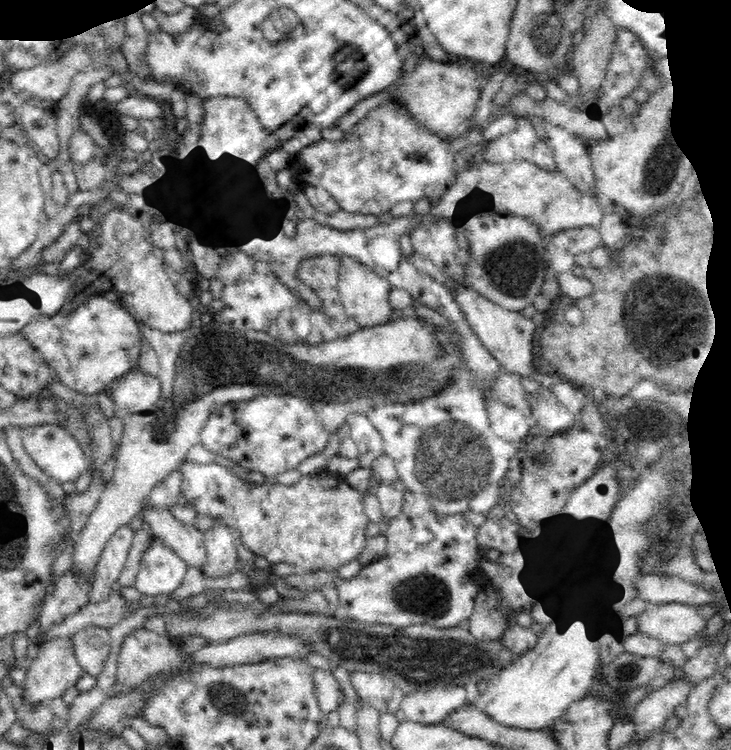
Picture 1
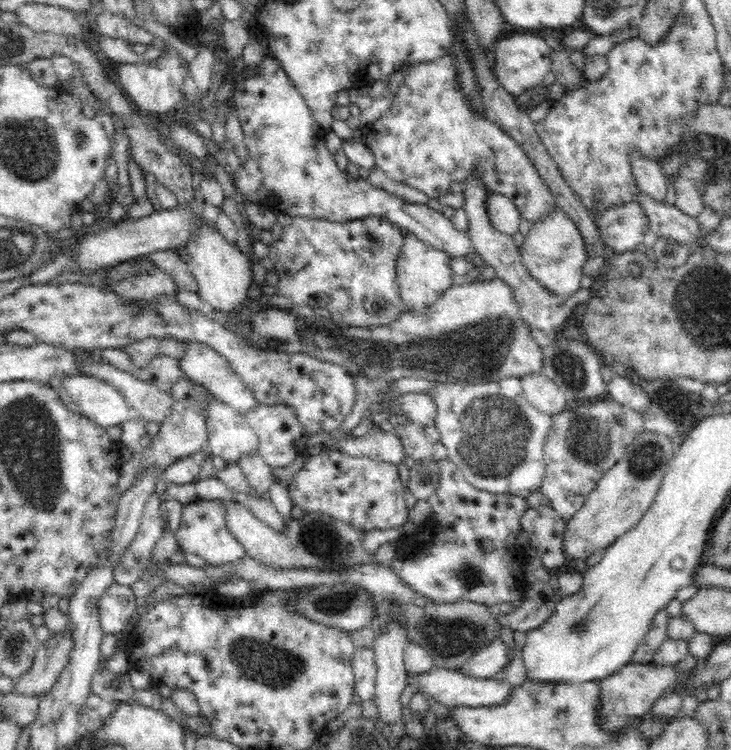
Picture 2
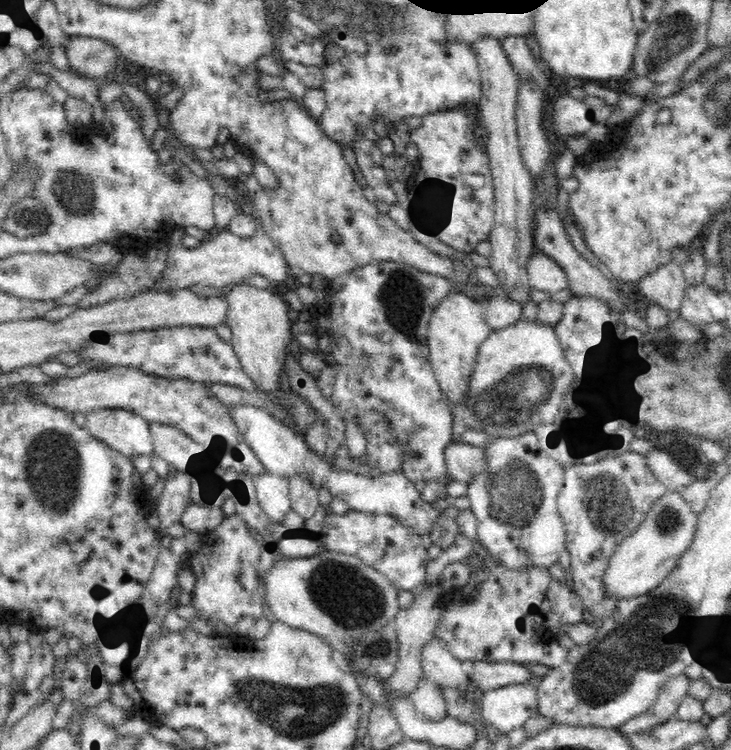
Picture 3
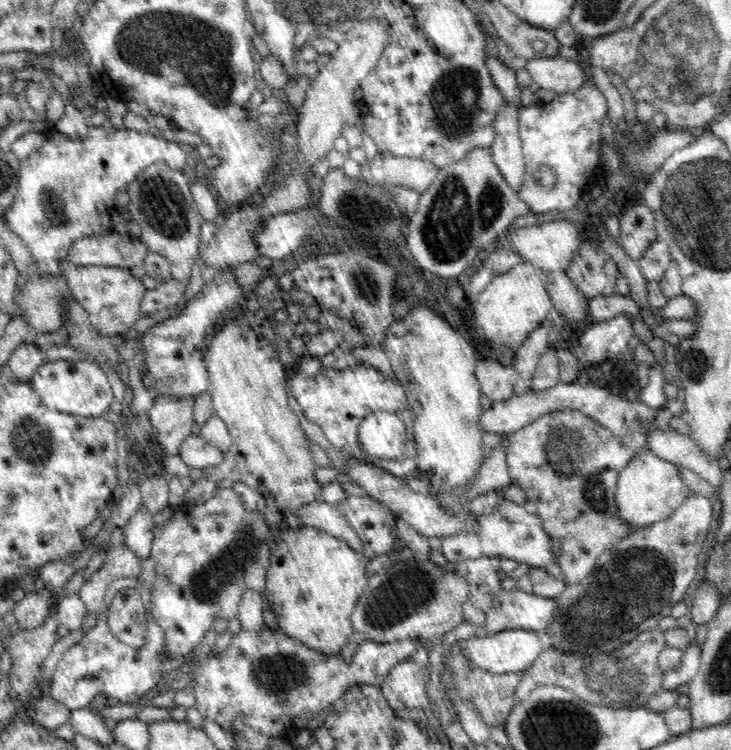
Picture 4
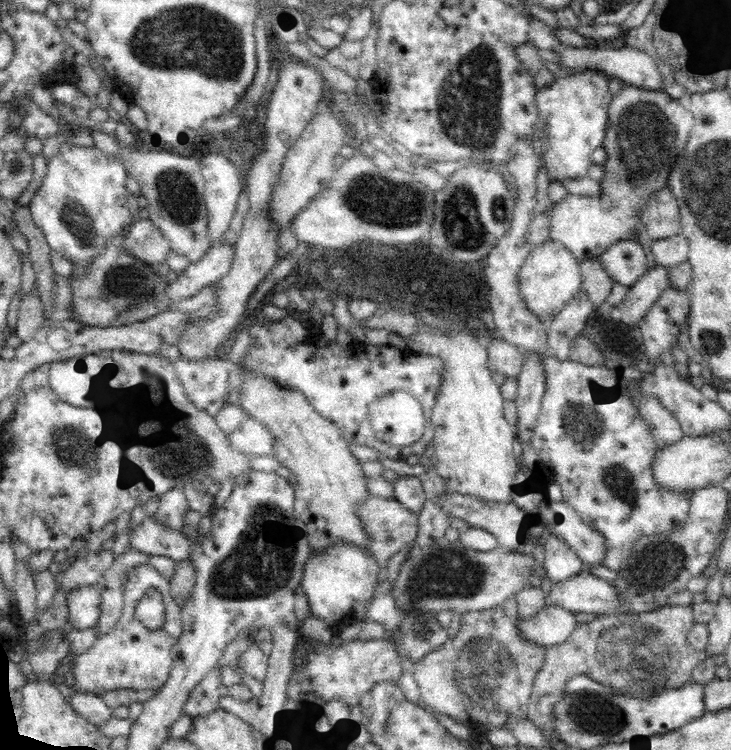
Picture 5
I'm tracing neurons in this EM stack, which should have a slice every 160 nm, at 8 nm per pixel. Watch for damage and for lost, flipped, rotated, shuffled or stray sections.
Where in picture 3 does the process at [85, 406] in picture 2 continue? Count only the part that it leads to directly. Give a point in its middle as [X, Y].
[123, 431]

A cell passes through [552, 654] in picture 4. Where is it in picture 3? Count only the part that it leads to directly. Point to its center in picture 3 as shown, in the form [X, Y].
[676, 689]

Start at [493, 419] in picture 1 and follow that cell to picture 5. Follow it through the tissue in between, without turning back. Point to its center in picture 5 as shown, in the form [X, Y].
[505, 357]

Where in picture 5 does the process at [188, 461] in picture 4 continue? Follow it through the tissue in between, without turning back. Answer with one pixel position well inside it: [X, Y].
[252, 438]

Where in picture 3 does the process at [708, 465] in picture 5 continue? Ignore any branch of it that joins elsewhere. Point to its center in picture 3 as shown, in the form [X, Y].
[640, 562]

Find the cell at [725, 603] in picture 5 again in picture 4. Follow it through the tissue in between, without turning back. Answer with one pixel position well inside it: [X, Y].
[690, 664]

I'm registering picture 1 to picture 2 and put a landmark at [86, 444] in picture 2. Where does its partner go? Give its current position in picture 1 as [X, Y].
[47, 493]

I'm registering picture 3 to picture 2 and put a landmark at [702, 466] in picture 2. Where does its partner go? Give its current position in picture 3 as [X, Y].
[720, 532]

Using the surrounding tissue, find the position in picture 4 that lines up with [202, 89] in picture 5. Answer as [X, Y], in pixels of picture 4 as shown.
[192, 99]

